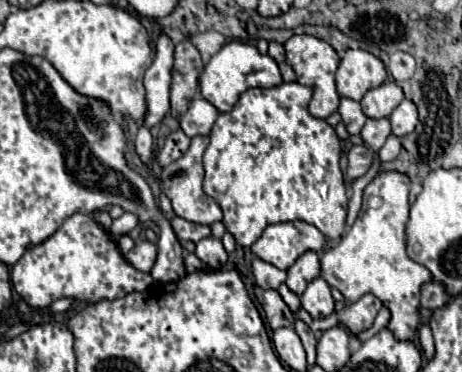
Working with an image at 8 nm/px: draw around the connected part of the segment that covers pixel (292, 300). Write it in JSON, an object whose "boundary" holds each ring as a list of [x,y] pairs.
{"boundary":[[[283,283],[277,291],[279,291],[279,295],[283,297],[283,301],[285,301],[293,311],[297,311],[297,309],[299,309],[299,305],[301,305],[301,303],[299,303],[299,297],[297,297],[297,295],[295,295],[295,293],[285,285],[285,283]]]}

